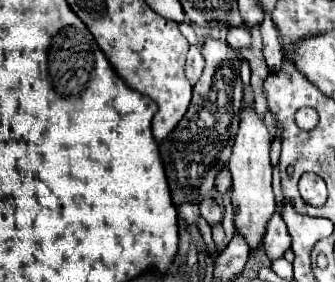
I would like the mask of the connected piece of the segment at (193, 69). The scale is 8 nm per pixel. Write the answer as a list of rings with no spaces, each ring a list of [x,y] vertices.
[[[190,46],[188,50],[188,58],[186,58],[186,64],[184,64],[184,72],[186,72],[186,78],[190,80],[190,84],[194,86],[202,74],[202,68],[204,68],[204,58],[200,54],[200,48],[198,46]]]

